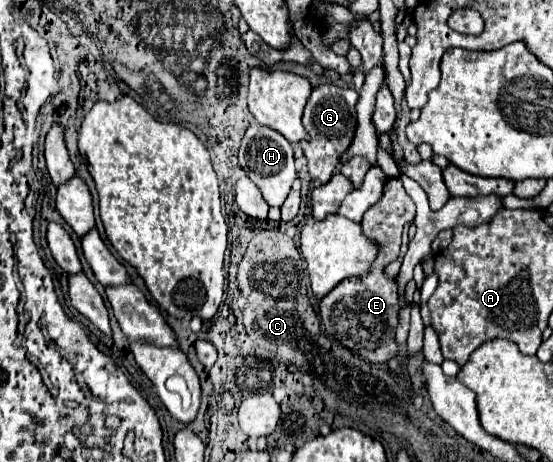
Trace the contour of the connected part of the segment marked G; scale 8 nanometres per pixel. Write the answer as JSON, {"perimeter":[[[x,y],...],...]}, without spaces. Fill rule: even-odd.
{"perimeter":[[[330,83],[318,85],[312,91],[312,95],[308,97],[302,123],[304,123],[304,129],[310,139],[300,143],[300,147],[308,159],[310,175],[320,183],[330,181],[338,163],[342,161],[342,155],[348,151],[348,147],[352,143],[354,129],[356,129],[356,101],[358,101],[358,93],[354,89],[336,87]]]}

